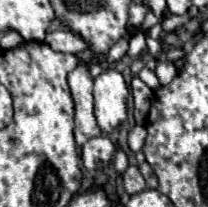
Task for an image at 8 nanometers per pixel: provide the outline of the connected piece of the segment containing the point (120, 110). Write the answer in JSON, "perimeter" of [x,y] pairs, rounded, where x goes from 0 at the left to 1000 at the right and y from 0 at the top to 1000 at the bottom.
{"perimeter":[[[548,329],[500,338],[452,386],[452,560],[490,638],[529,647],[606,580],[606,473],[615,415],[596,367]]]}

